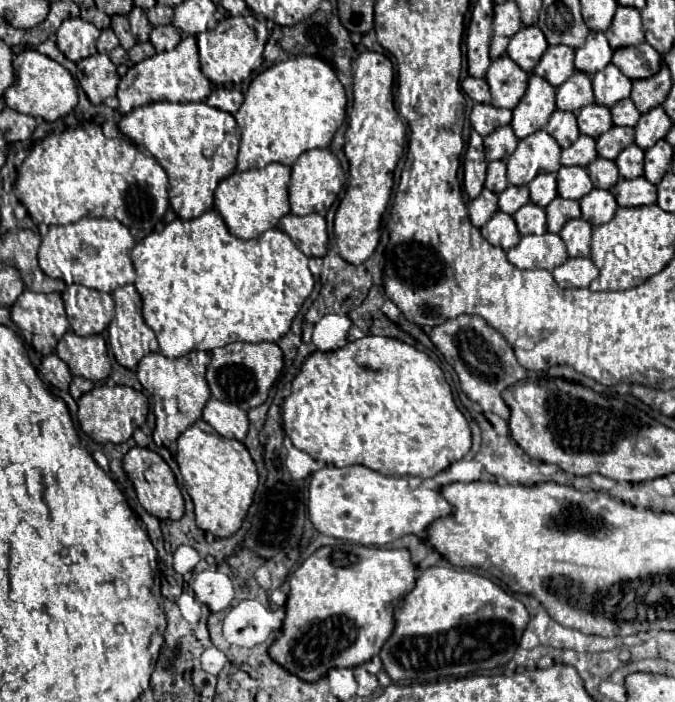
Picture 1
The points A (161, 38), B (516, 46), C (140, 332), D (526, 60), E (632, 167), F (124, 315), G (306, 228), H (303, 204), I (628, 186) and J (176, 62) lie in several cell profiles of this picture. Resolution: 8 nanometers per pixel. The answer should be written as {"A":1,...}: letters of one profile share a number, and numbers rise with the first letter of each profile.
{"A":1,"B":2,"C":3,"D":2,"E":4,"F":3,"G":5,"H":6,"I":7,"J":8}

